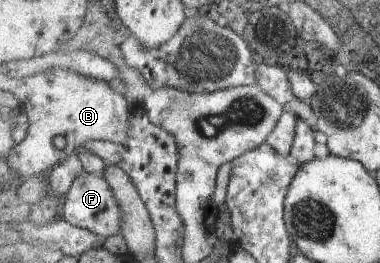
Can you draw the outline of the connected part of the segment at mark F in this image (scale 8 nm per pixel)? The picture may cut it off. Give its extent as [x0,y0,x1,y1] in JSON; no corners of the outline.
[62,170,123,238]

